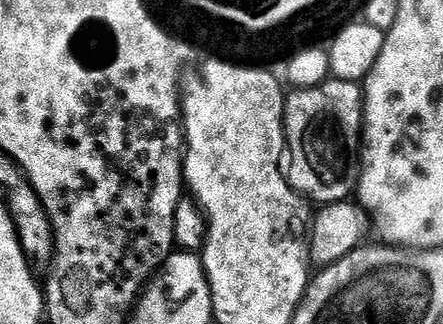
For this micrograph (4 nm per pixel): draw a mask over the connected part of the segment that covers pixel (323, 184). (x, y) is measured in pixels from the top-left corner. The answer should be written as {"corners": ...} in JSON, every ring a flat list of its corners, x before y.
{"corners":[[329,80,320,86,293,89,284,100,289,184,316,204,345,201,353,193,358,177,355,169,348,169,357,165,363,132,364,96,357,83]]}

